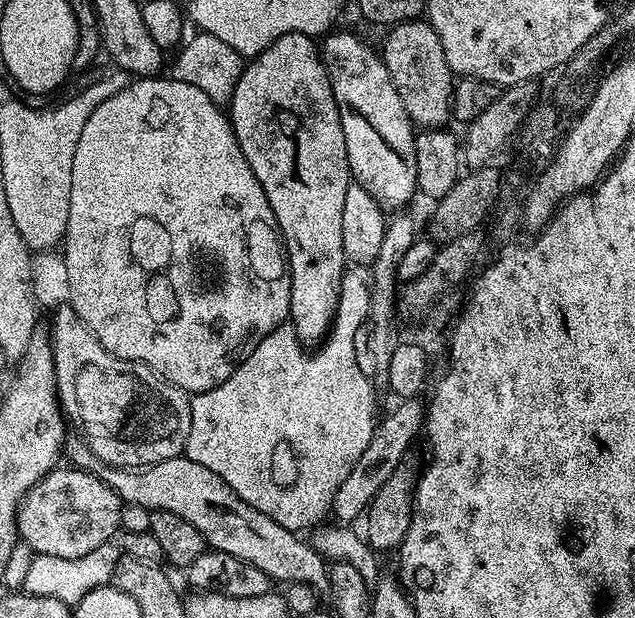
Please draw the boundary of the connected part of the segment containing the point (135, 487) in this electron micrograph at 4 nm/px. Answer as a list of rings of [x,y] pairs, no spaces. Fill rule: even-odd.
[[[75,437],[65,441],[63,457],[69,458],[72,461],[69,463],[77,470],[98,471],[98,476],[120,497],[121,503],[142,504],[142,508],[147,510],[174,512],[174,516],[190,520],[190,524],[198,528],[212,550],[221,550],[238,560],[254,564],[254,568],[262,568],[262,572],[266,572],[277,583],[301,582],[313,588],[327,587],[328,566],[324,555],[317,553],[305,539],[303,542],[300,539],[303,537],[282,528],[282,524],[278,524],[266,512],[258,512],[258,508],[246,504],[246,500],[239,498],[230,484],[226,484],[222,476],[210,472],[210,468],[202,468],[202,464],[186,456],[136,469],[105,466],[83,437]]]

